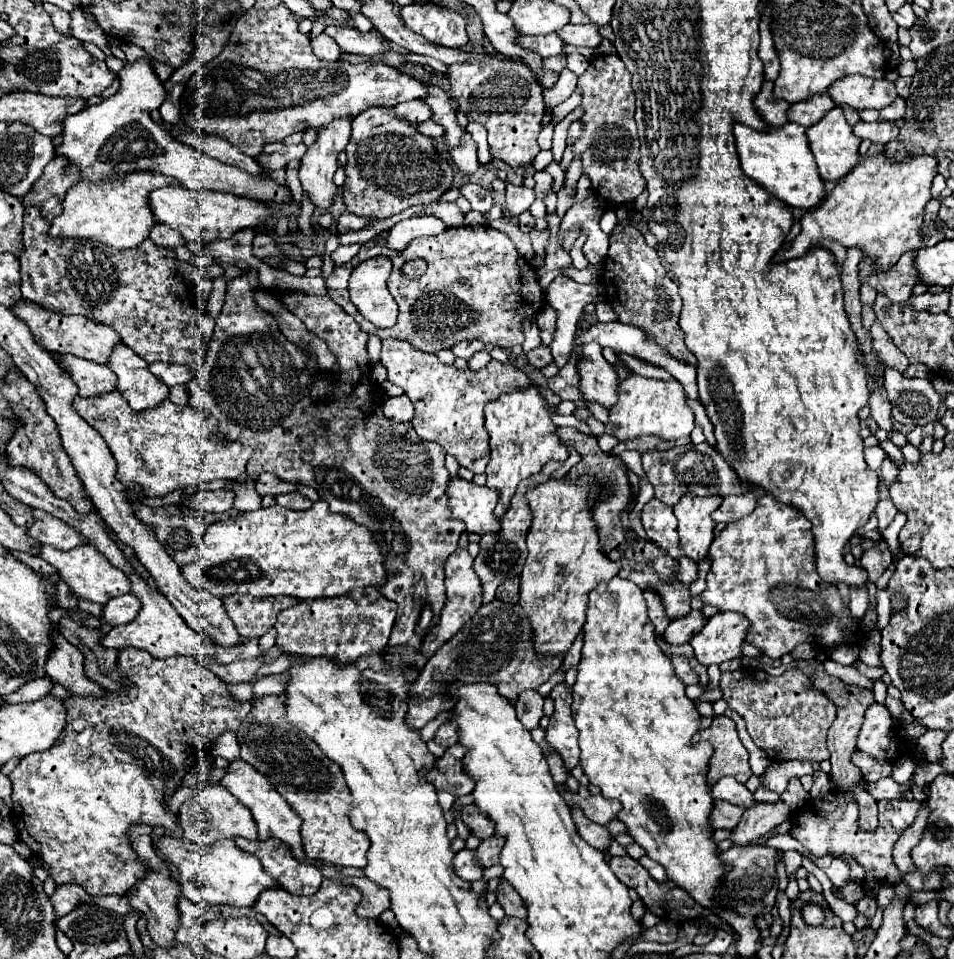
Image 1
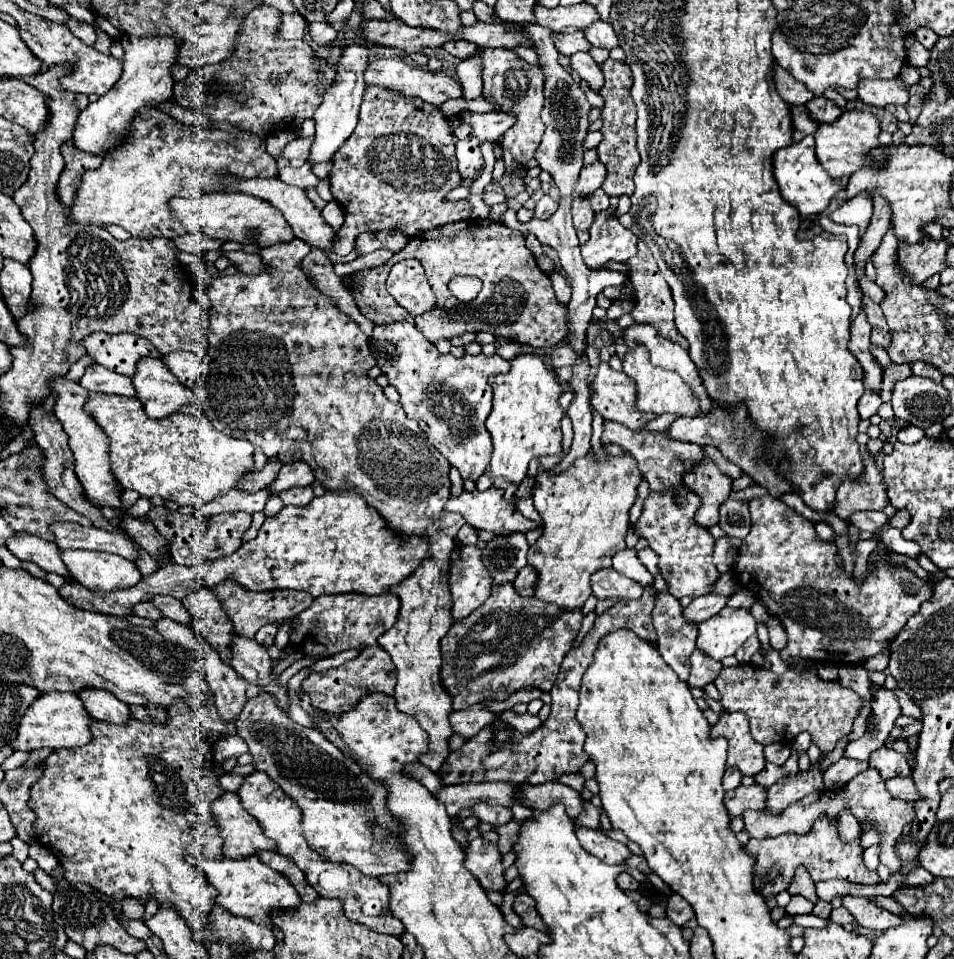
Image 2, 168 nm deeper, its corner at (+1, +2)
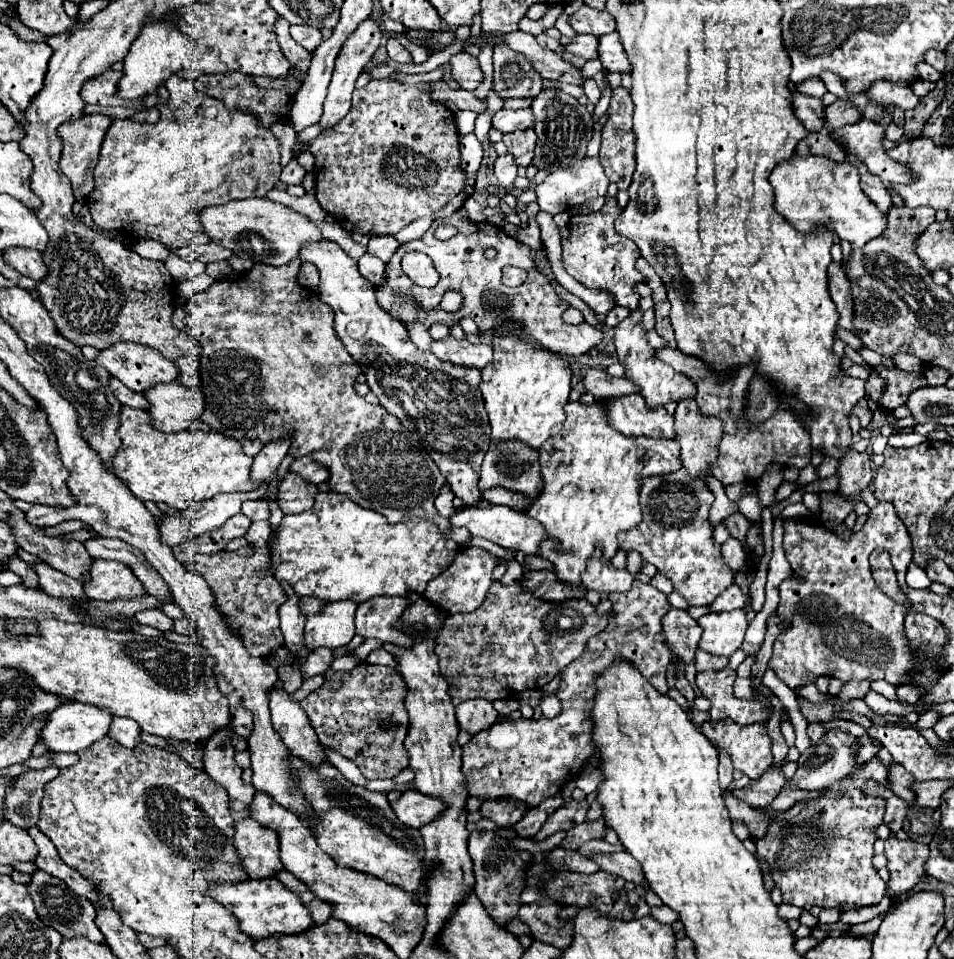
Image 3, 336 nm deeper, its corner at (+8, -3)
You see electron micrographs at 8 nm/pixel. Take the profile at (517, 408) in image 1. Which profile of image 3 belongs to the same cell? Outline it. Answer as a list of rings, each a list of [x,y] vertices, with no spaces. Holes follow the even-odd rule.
[[[493,334],[493,352],[493,360],[481,370],[479,386],[489,412],[489,424],[493,428],[491,438],[495,442],[515,438],[535,450],[549,438],[557,440],[565,422],[563,406],[569,402],[569,382],[573,376],[567,366],[567,358],[517,336],[501,334]]]

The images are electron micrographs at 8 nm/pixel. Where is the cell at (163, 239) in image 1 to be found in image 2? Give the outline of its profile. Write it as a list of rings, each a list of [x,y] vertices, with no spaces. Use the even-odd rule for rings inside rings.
[[[184,233],[184,235],[178,235],[174,237],[174,245],[180,249],[180,251],[186,251],[186,253],[194,253],[194,255],[204,255],[208,249],[220,249],[220,241],[214,241],[210,237],[204,237],[202,233],[196,233],[196,235],[190,235],[190,233]]]

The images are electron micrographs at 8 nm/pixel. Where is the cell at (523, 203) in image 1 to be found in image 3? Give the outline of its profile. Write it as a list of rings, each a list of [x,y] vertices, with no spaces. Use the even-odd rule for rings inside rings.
[[[581,158],[579,162],[567,166],[567,168],[561,168],[561,170],[555,170],[553,174],[549,174],[541,184],[535,186],[535,192],[537,192],[537,204],[543,212],[555,216],[559,212],[567,212],[569,208],[577,206],[577,204],[583,204],[585,200],[591,200],[591,198],[597,198],[597,196],[605,196],[607,194],[607,186],[609,186],[609,178],[605,176],[603,172],[603,166],[599,162],[599,158]]]

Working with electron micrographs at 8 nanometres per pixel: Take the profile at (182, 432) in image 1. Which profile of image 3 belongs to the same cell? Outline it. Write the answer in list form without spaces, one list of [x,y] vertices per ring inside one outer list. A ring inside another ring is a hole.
[[[123,406],[119,436],[123,438],[123,446],[113,458],[113,470],[141,502],[165,502],[169,508],[187,510],[191,502],[209,500],[219,492],[249,492],[259,488],[259,482],[253,482],[249,476],[253,458],[245,456],[239,440],[219,432],[159,432],[151,426],[147,412]]]

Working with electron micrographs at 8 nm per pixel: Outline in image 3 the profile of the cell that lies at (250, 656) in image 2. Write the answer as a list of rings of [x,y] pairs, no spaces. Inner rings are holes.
[[[271,690],[269,700],[273,728],[279,732],[289,752],[297,758],[307,760],[307,764],[329,762],[303,708],[293,702],[285,690]]]

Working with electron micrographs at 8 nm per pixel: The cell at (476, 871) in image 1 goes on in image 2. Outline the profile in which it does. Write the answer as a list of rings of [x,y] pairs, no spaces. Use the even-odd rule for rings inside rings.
[[[482,837],[474,839],[466,847],[466,869],[480,881],[484,889],[490,891],[502,891],[506,887],[506,881],[502,879],[502,857],[498,853],[498,847],[494,843],[484,841]]]

